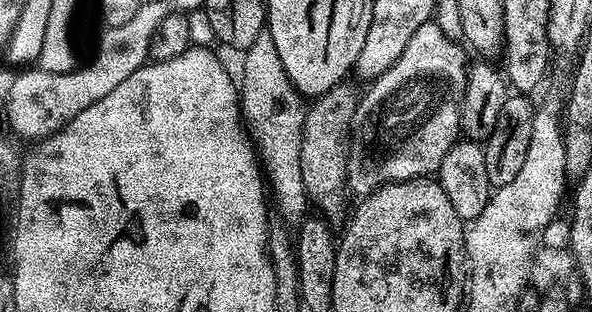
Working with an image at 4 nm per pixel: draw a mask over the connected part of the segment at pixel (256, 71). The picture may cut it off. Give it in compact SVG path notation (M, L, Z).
M260 33L242 55L242 58L241 113L249 127L249 133L265 175L265 182L269 187L270 197L273 199L274 213L276 210L280 214L276 215L284 223L294 222L294 224L299 224L303 222L308 213L306 210L309 210L305 180L301 180L301 132L307 115L304 95L299 93L299 89L293 84L293 80L289 80L289 76L285 72L285 64L281 64L281 56L277 56L277 44L273 44L270 34Z

